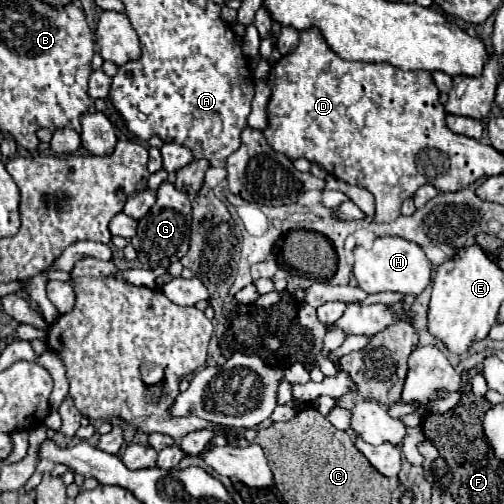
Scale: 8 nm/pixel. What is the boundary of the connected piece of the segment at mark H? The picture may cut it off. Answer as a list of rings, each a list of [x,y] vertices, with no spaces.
[[[377,237],[371,249],[357,245],[353,257],[353,275],[365,293],[399,291],[405,295],[419,295],[431,281],[431,263],[423,249],[401,237]]]

